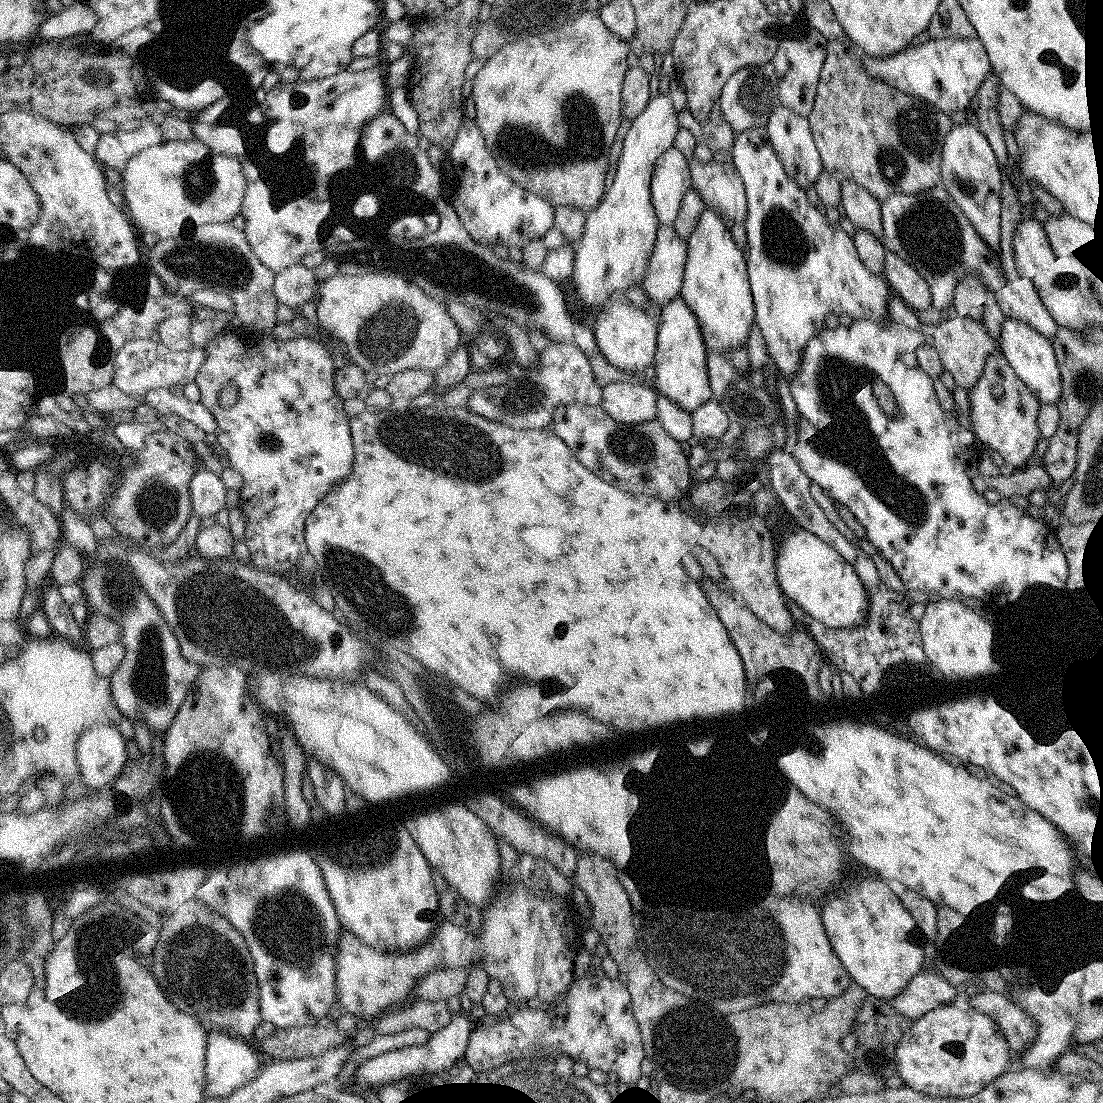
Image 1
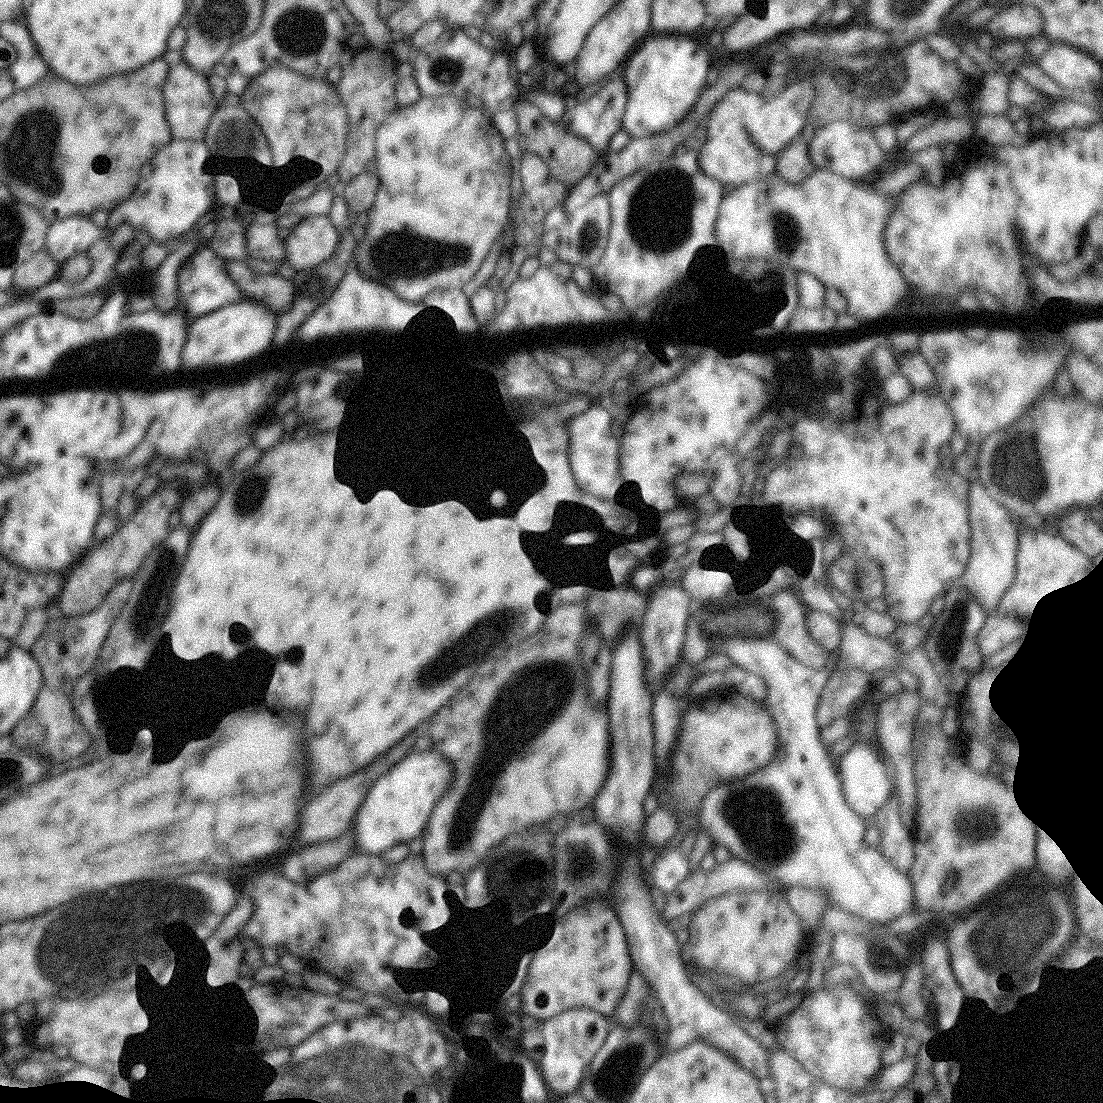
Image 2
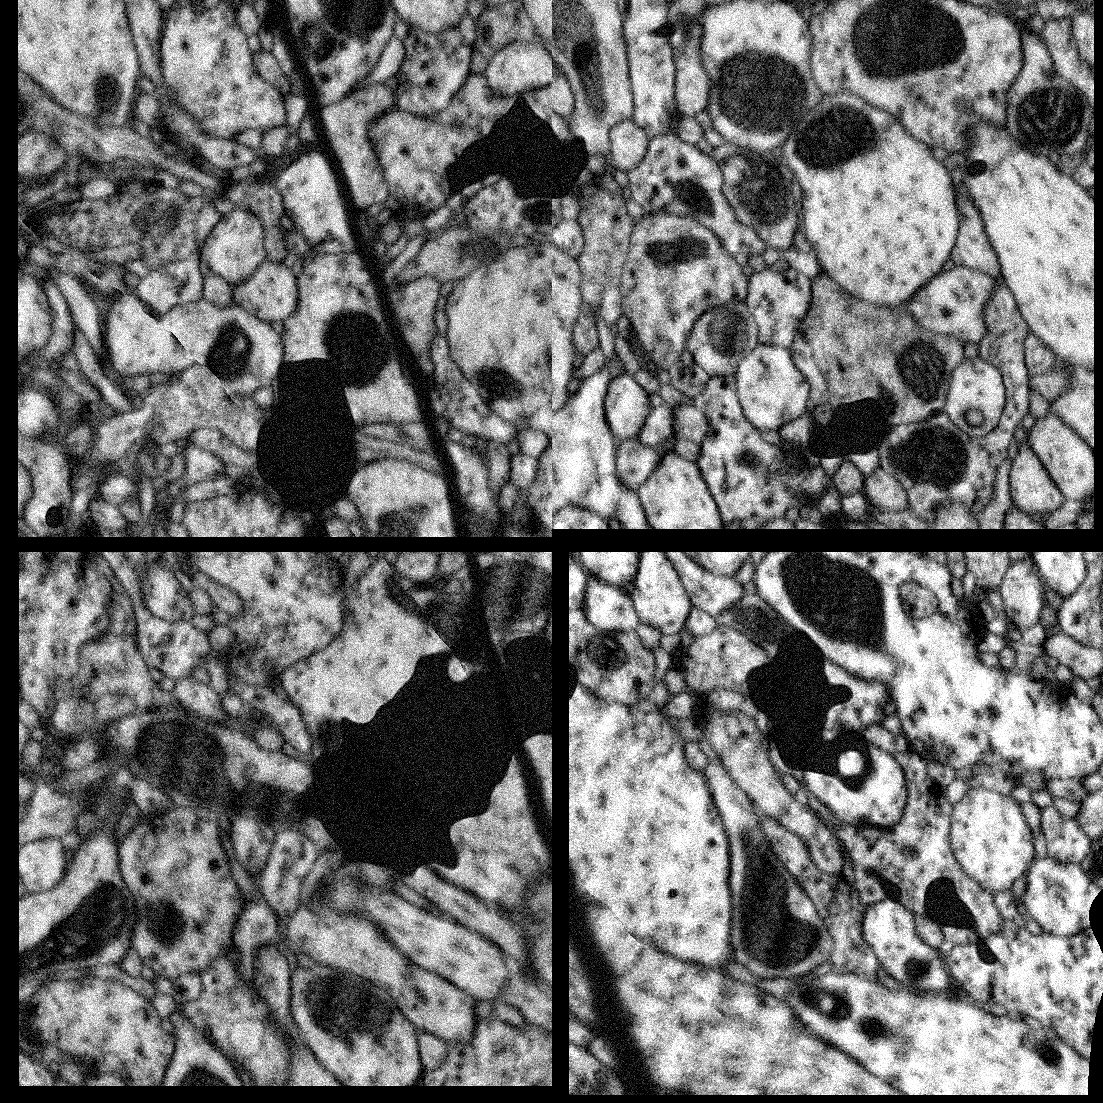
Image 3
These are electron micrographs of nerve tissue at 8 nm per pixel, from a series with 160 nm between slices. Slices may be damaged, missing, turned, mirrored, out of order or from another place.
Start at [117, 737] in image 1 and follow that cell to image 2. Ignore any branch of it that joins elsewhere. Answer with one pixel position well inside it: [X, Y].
[863, 777]

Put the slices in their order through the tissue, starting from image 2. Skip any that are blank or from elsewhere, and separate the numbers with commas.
2, 3, 1

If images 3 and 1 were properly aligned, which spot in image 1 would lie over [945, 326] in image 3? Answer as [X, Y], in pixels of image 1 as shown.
[933, 93]

